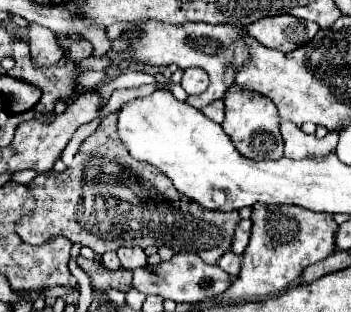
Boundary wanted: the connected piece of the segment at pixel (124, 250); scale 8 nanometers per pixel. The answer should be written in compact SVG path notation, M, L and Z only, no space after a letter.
M118 247L116 255L122 261L124 269L138 269L146 265L146 253L140 247Z

